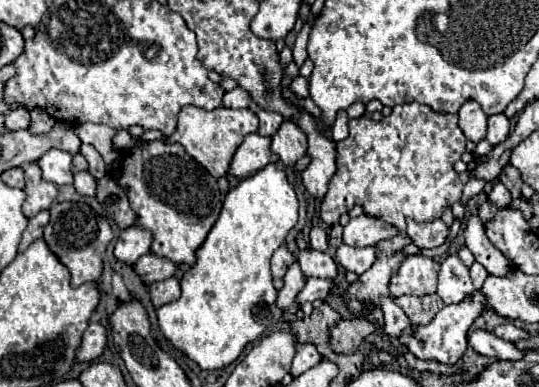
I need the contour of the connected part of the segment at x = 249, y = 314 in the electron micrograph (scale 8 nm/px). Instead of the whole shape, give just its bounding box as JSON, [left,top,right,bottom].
[158,164,296,370]

